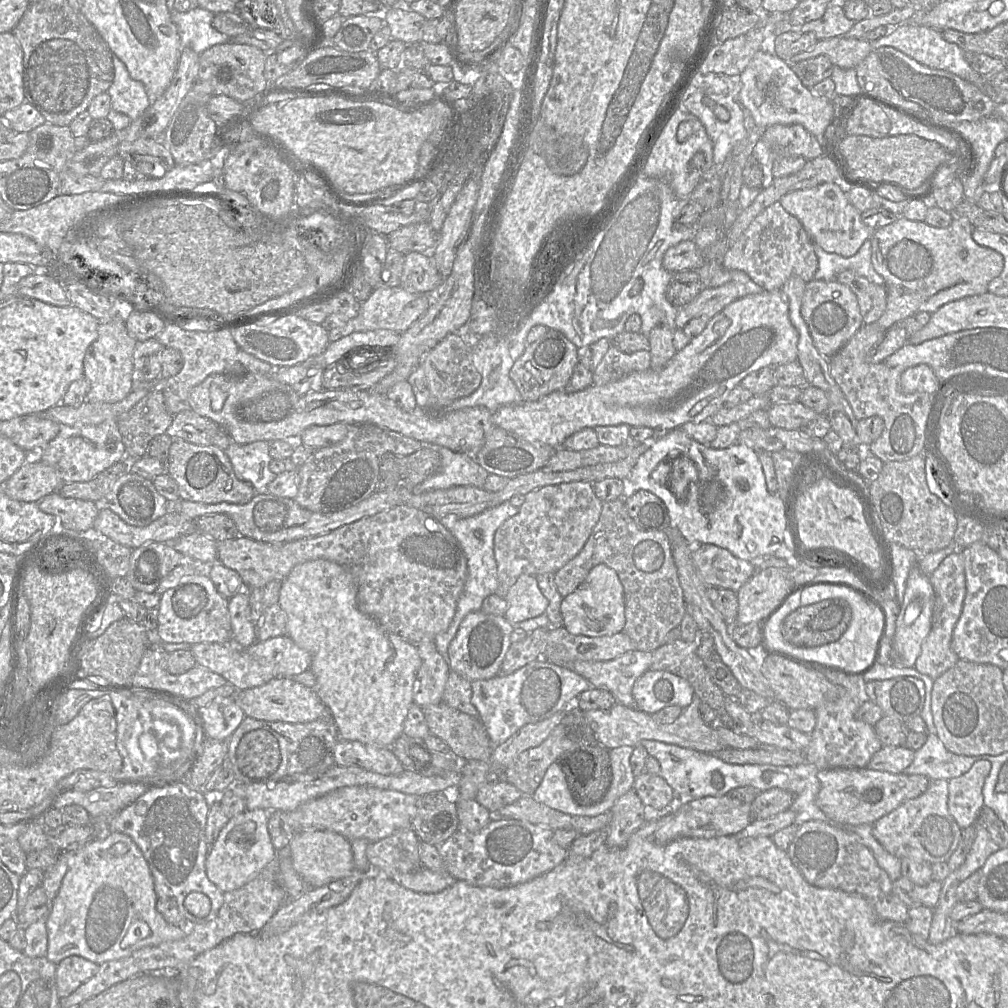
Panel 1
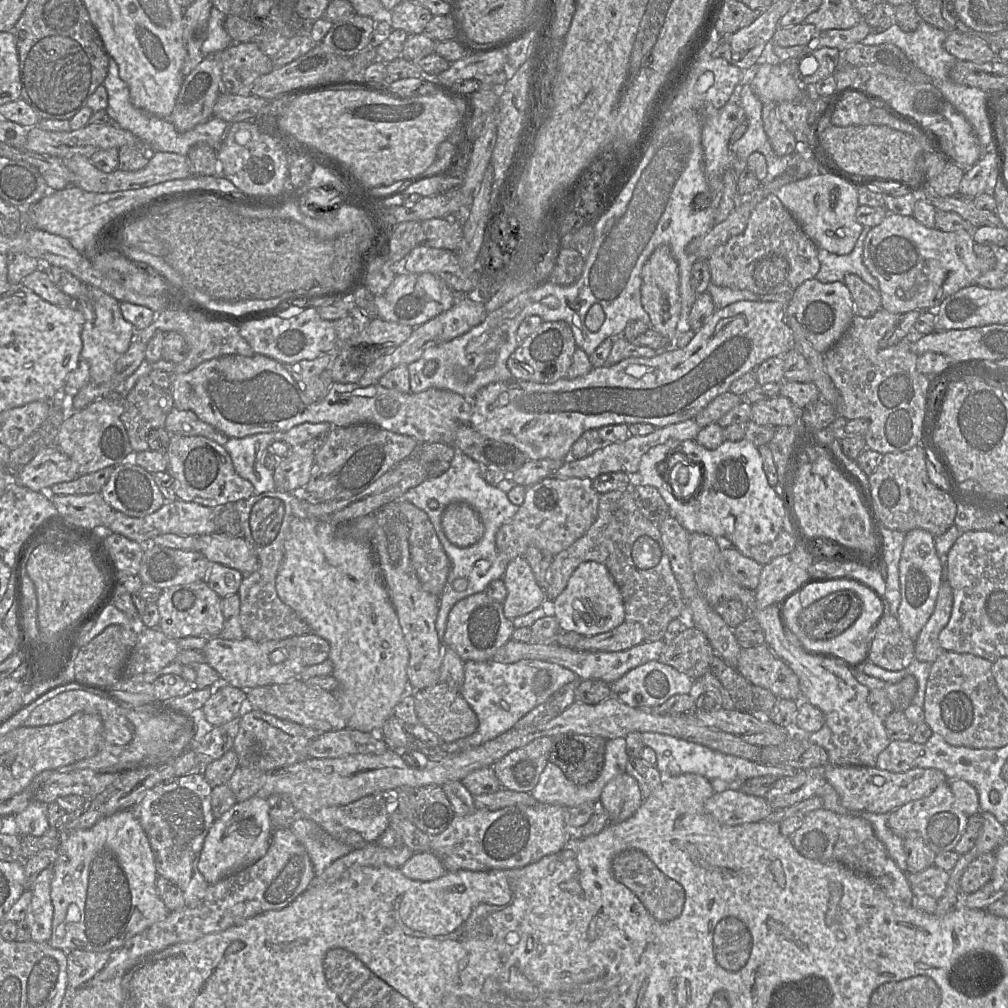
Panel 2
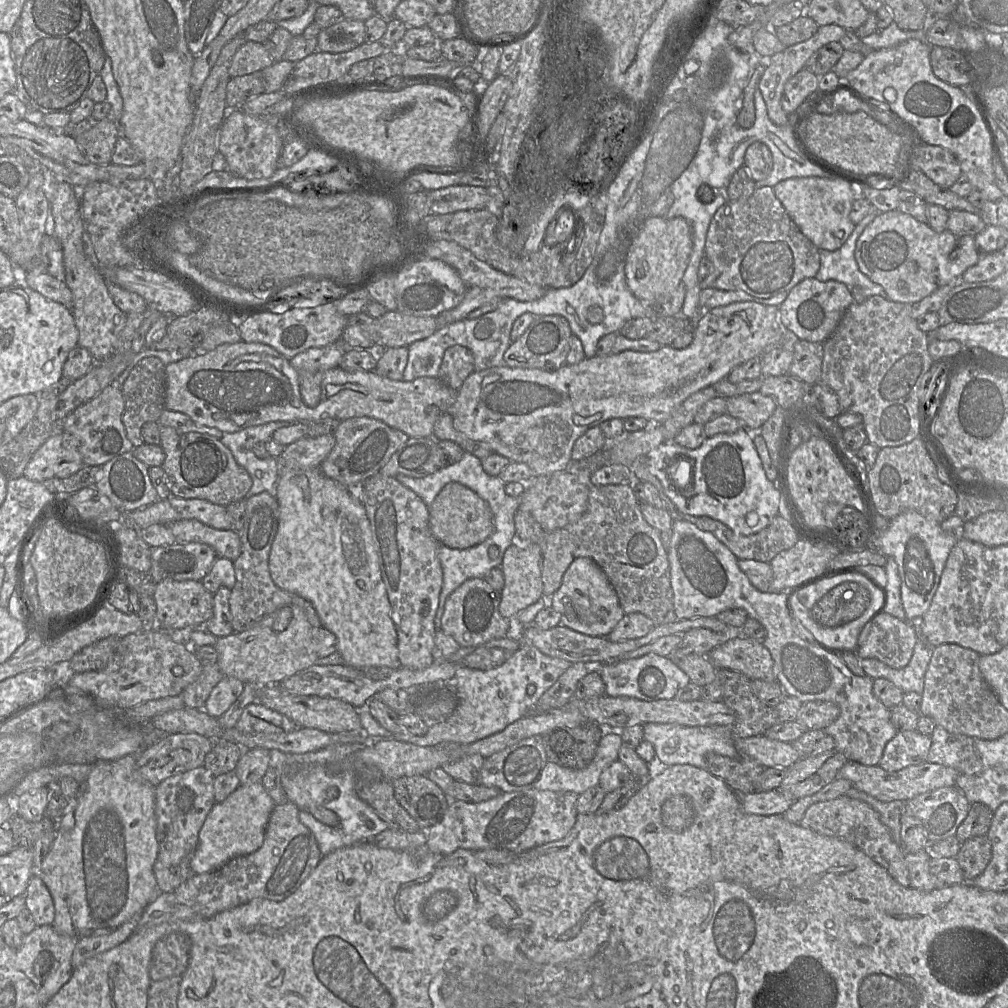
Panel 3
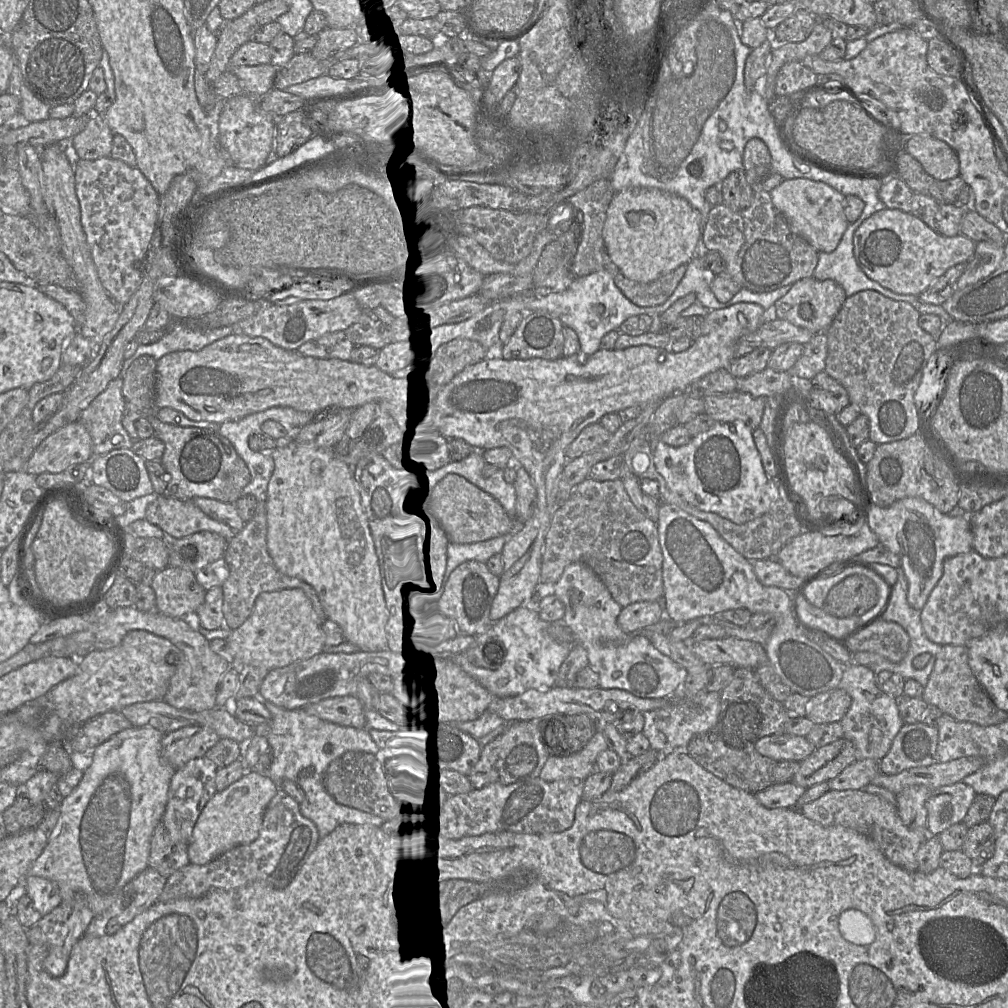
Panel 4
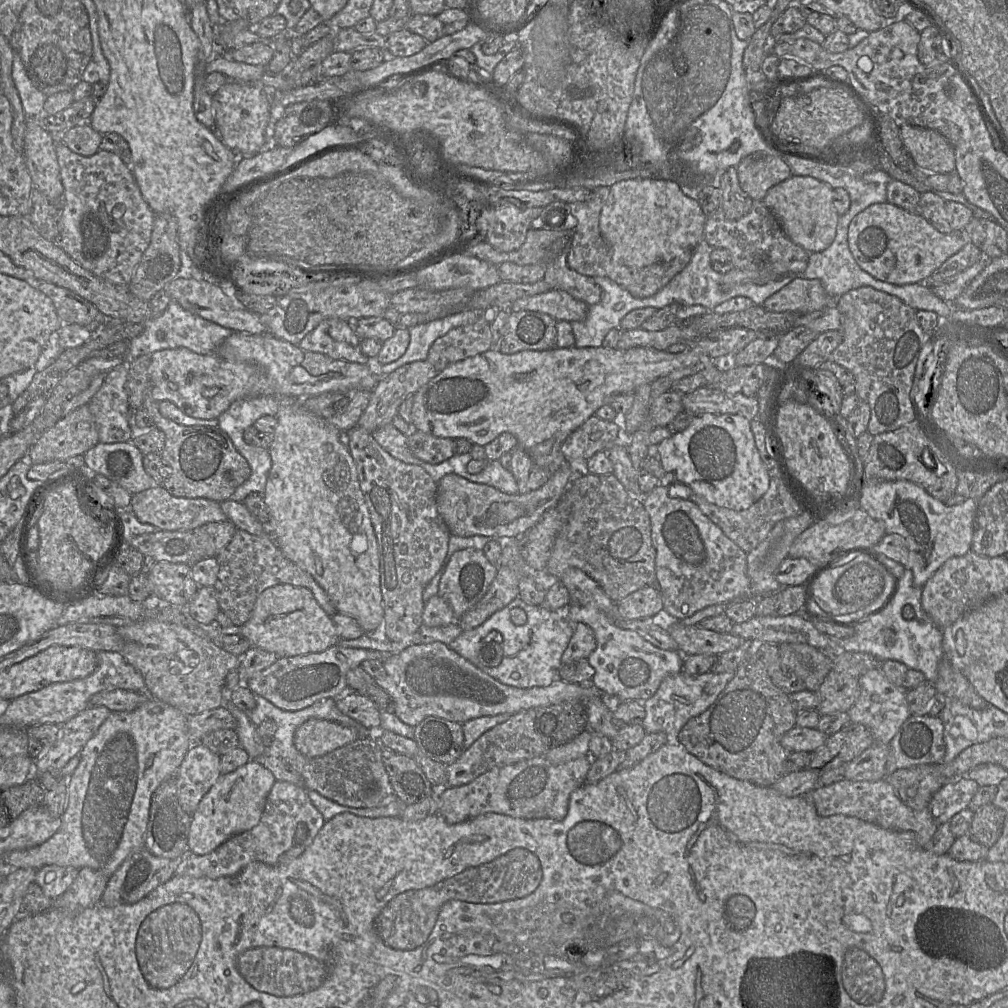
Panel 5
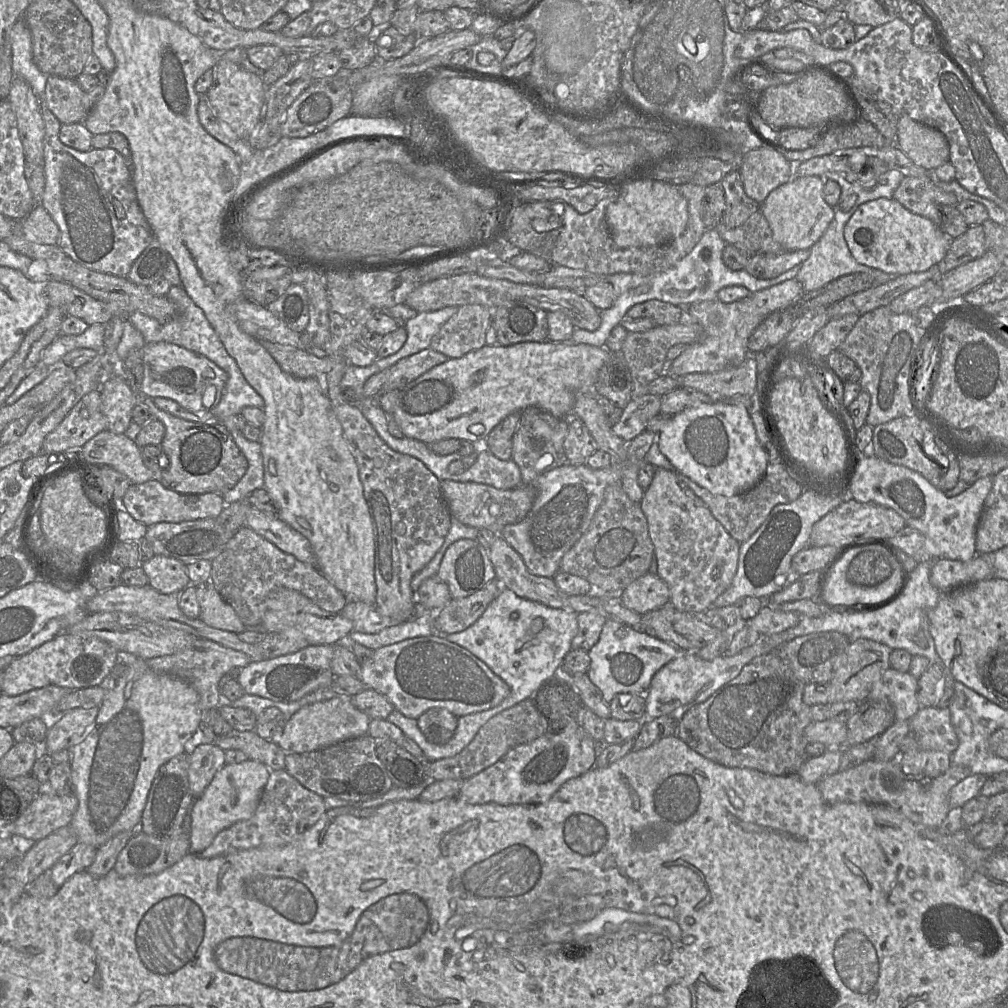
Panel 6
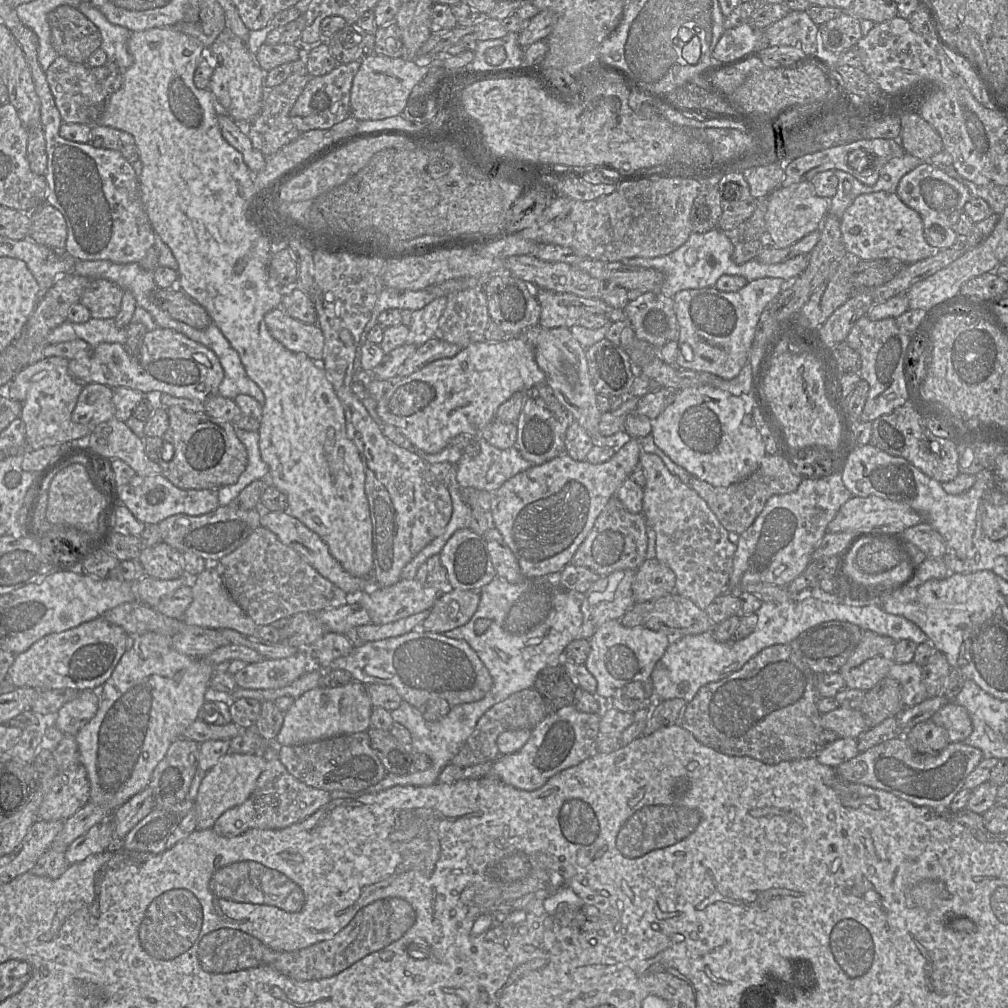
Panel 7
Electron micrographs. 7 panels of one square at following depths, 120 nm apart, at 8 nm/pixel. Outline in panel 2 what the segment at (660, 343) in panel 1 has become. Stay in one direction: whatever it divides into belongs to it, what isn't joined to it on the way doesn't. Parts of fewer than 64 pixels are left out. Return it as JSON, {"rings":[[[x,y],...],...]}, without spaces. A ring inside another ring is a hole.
{"rings":[[[661,245],[655,249],[641,270],[641,304],[649,315],[650,327],[661,334],[670,345],[676,348],[685,347],[694,337],[692,330],[677,334],[677,324],[681,313],[679,295],[678,264],[672,256],[668,245]]]}

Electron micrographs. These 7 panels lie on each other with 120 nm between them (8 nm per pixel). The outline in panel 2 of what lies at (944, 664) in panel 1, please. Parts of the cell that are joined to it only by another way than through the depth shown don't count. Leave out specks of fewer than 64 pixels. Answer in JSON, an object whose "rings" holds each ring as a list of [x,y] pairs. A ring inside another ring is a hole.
{"rings":[[[943,560],[943,573],[940,589],[936,599],[936,604],[932,615],[919,633],[915,641],[915,658],[919,661],[934,663],[936,659],[942,655],[945,650],[939,643],[939,634],[942,629],[947,625],[950,620],[953,608],[953,590],[947,578],[944,577],[944,560]]]}

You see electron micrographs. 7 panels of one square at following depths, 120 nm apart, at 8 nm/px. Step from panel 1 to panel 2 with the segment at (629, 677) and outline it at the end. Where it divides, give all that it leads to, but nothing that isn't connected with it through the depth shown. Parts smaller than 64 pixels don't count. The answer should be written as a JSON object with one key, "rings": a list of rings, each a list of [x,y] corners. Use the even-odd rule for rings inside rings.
{"rings":[[[510,639],[497,650],[492,658],[492,661],[502,664],[511,664],[526,659],[542,660],[558,664],[571,670],[581,681],[588,679],[600,679],[608,684],[612,684],[631,669],[649,661],[658,660],[664,646],[665,640],[663,639],[656,642],[643,642],[623,651],[602,652],[574,650],[560,646],[556,643],[524,643]]]}

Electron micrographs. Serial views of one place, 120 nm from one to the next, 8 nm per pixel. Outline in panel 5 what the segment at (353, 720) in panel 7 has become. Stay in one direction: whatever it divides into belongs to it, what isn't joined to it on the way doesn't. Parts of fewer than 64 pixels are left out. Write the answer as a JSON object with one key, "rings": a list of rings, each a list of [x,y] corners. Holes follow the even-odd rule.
{"rings":[[[310,718],[294,732],[295,748],[307,758],[328,754],[359,738],[358,733],[336,722]]]}

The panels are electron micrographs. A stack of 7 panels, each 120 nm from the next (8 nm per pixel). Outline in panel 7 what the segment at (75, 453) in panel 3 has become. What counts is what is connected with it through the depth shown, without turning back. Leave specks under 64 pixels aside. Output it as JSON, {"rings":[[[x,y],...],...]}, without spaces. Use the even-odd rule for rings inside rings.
{"rings":[[[104,384],[84,385],[72,412],[72,421],[87,426],[91,431],[100,423],[112,419],[114,390]]]}

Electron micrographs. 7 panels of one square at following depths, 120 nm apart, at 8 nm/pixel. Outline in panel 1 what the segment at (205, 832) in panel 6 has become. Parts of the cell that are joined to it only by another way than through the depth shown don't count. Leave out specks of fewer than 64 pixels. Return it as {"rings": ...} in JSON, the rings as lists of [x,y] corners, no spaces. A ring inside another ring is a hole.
{"rings":[[[246,810],[230,818],[211,845],[205,862],[206,875],[219,890],[230,892],[254,879],[277,853],[268,831],[268,812]]]}

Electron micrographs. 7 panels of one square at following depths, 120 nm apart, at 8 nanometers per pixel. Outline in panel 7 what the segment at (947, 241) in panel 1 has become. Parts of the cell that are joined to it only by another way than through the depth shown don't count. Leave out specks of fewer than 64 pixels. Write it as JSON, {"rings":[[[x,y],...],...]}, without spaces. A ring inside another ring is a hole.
{"rings":[[[880,191],[857,196],[841,217],[840,230],[846,252],[856,255],[860,260],[897,259],[910,265],[936,252],[925,240],[920,215],[904,204],[896,193]]]}

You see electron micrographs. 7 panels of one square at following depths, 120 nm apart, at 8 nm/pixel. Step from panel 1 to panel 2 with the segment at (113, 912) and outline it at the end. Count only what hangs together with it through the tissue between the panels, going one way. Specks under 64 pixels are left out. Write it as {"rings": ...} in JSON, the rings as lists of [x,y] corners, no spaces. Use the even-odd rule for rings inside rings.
{"rings":[[[132,810],[119,811],[93,827],[62,834],[53,863],[51,900],[53,920],[48,943],[67,954],[75,949],[113,951],[154,923],[163,921],[169,911],[157,891],[157,870],[148,836]]]}

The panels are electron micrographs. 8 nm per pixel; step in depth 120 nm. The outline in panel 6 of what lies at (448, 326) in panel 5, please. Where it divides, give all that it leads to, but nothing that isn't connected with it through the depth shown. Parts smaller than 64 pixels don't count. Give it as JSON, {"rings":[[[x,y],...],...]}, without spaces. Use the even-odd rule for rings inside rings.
{"rings":[[[448,306],[436,311],[419,312],[406,321],[407,340],[400,350],[385,357],[378,358],[373,364],[380,371],[389,369],[400,359],[418,353],[428,347],[434,335],[458,310],[456,306]]]}

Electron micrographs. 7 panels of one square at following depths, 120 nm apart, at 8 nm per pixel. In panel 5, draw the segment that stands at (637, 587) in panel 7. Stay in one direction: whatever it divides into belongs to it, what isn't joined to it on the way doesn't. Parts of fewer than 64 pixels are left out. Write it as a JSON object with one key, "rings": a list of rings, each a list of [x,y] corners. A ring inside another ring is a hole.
{"rings":[[[655,586],[641,588],[616,602],[620,617],[624,619],[652,618],[663,609],[663,597]]]}

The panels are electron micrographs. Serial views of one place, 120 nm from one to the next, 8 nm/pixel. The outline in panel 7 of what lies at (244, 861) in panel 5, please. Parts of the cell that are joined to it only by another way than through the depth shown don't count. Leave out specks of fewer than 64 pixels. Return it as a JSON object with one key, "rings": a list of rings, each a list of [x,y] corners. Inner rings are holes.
{"rings":[[[279,757],[266,761],[251,795],[242,804],[226,810],[212,829],[220,836],[234,837],[251,829],[282,829],[312,815],[330,801],[330,792],[314,788],[291,775]]]}

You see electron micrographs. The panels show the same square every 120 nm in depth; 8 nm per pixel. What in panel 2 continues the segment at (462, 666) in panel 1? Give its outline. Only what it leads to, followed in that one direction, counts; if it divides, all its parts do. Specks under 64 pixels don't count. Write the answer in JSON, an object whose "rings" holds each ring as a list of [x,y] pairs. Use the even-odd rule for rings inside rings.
{"rings":[[[480,592],[461,599],[451,608],[443,643],[455,650],[464,662],[487,662],[511,639],[514,630],[513,620],[504,615],[503,604],[492,600],[485,592]]]}

